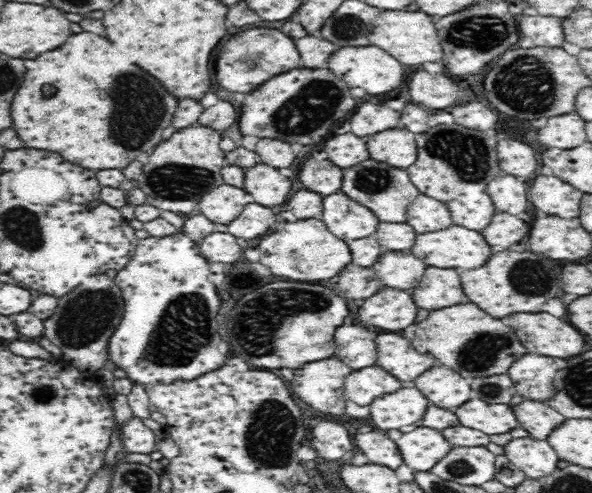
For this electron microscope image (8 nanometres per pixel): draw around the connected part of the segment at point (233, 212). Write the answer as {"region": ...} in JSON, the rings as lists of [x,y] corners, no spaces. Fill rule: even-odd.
{"region":[[[224,183],[200,199],[198,214],[204,215],[216,224],[229,225],[240,216],[243,208],[252,202],[254,199],[246,194],[243,188],[239,189]]]}

